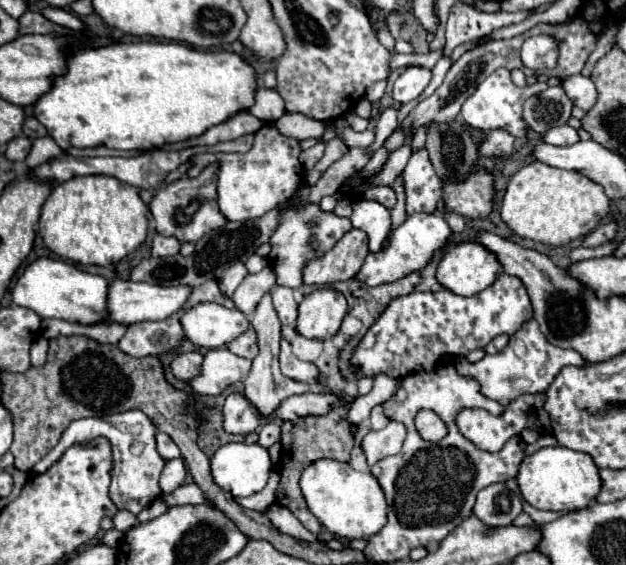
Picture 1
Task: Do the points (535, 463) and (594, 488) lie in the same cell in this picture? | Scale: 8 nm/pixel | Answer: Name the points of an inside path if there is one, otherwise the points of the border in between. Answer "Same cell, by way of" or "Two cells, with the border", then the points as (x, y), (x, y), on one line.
Same cell, by way of (564, 475)

